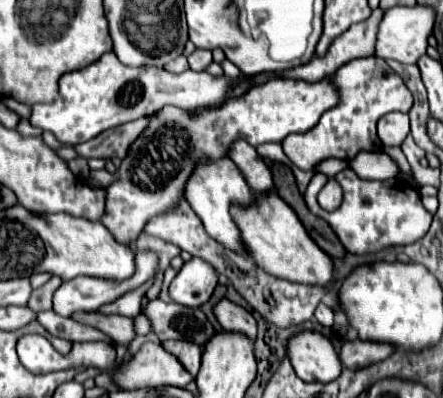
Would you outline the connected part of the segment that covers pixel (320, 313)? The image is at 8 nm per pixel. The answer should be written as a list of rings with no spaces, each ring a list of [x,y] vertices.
[[[318,304],[316,308],[316,320],[322,324],[322,326],[332,326],[334,324],[334,310],[326,304]]]

